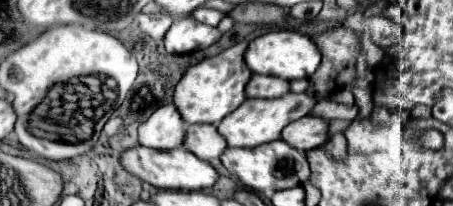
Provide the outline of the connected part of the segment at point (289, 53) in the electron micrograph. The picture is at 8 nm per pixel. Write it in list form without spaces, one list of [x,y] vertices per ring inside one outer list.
[[[280,30],[254,38],[244,52],[244,62],[254,74],[268,74],[284,80],[296,80],[296,78],[308,78],[310,74],[316,72],[316,68],[320,66],[320,52],[314,48],[314,42],[308,36],[290,30]]]

